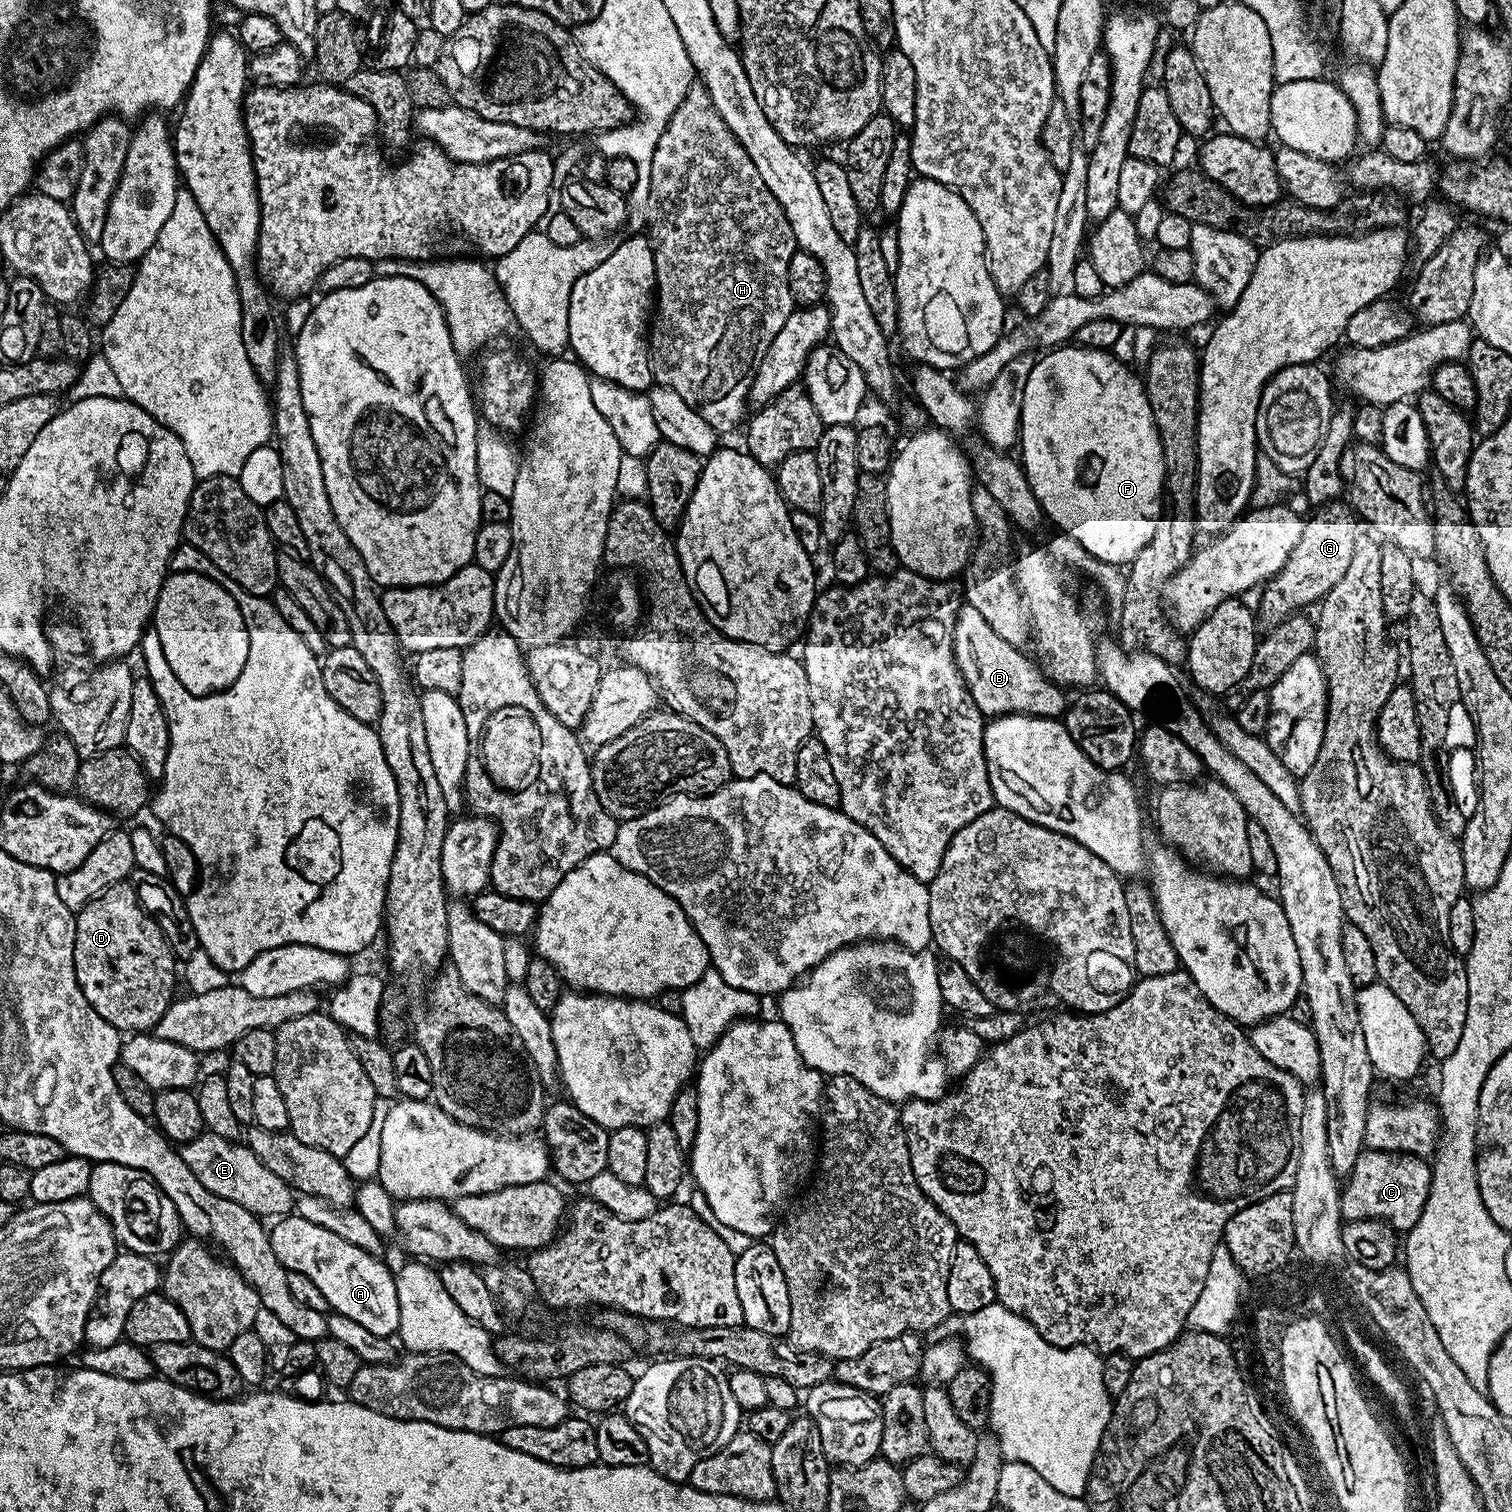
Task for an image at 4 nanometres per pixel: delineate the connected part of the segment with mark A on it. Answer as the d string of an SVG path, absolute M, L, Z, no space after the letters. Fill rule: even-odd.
M295 1214L277 1219L273 1224L276 1225L270 1228L270 1239L278 1262L289 1272L306 1274L322 1290L322 1298L326 1298L333 1313L360 1322L373 1334L392 1338L399 1333L396 1278L393 1269L388 1269L380 1256L350 1246L346 1238L338 1238L338 1234Z

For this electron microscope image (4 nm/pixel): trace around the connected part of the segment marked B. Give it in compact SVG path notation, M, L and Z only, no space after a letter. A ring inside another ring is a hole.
M965 603L956 613L956 629L952 635L952 653L956 655L956 664L960 668L960 675L964 678L964 685L970 690L978 710L986 718L998 716L1041 716L1047 720L1063 717L1066 711L1065 689L1049 680L1043 667L1035 659L1027 660L1017 645L1006 642L1002 634L974 610L974 606Z

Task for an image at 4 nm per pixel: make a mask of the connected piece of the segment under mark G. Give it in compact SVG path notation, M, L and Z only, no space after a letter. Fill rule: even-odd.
M1335 499L1319 505L1315 512L1309 521L1307 519L1303 523L1301 540L1294 546L1286 565L1261 589L1256 611L1257 623L1261 629L1273 628L1286 617L1307 609L1304 607L1319 603L1338 584L1350 566L1360 541L1360 524L1353 509L1345 501L1342 503L1342 500Z

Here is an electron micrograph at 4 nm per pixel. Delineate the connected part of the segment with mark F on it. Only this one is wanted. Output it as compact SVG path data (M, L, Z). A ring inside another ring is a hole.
M1061 346L1048 351L1037 359L1034 370L1026 378L1026 390L1022 398L1020 411L1020 430L1018 433L1018 453L1022 467L1030 486L1034 490L1034 498L1038 498L1045 517L1057 524L1059 531L1065 536L1074 538L1091 556L1101 564L1113 566L1131 565L1132 559L1141 552L1154 538L1154 530L1162 515L1162 497L1164 495L1164 459L1162 458L1162 442L1158 438L1158 430L1154 426L1154 418L1150 410L1148 396L1139 375L1136 376L1124 364L1119 364L1107 351L1081 346Z

